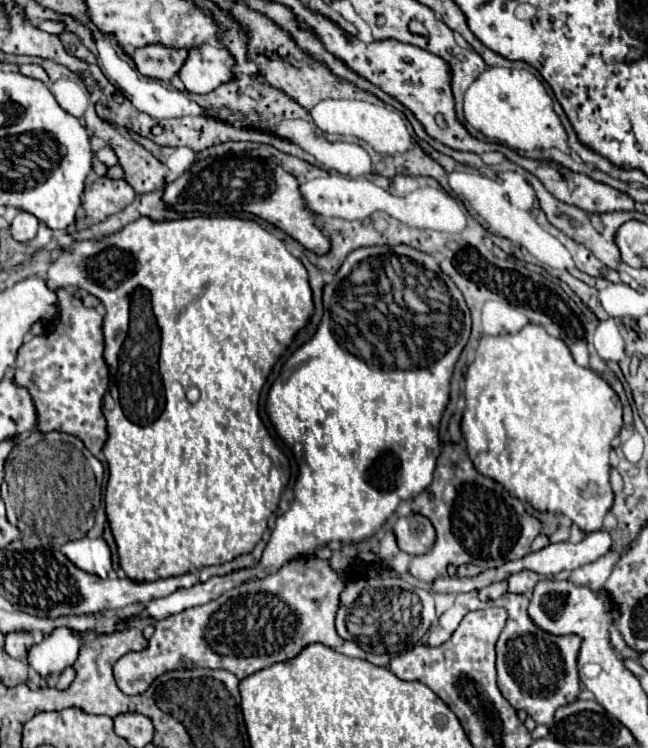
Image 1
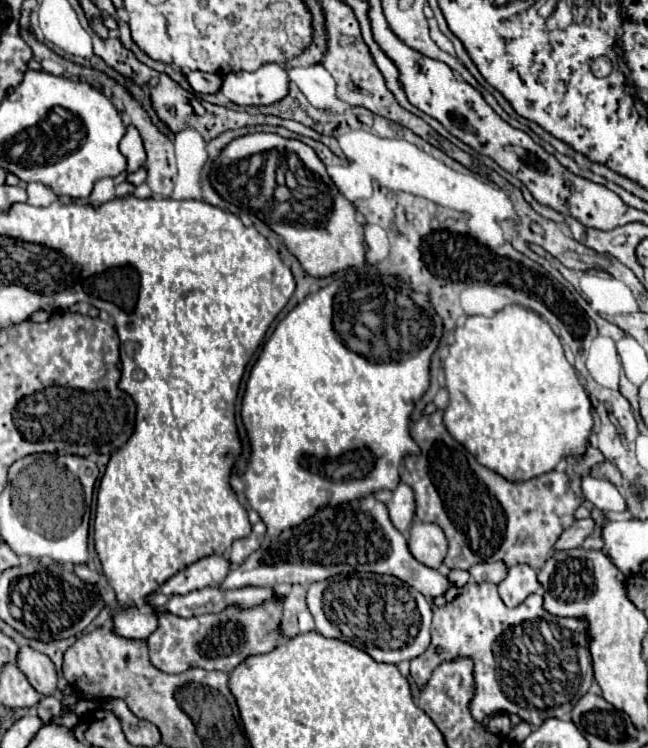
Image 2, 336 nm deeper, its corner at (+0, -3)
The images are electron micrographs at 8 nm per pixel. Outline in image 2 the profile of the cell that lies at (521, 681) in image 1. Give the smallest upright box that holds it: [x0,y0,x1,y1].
[411,582,593,726]

